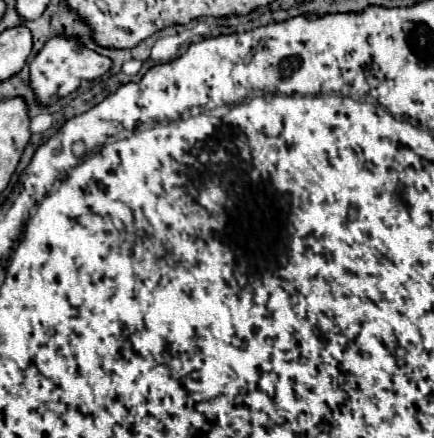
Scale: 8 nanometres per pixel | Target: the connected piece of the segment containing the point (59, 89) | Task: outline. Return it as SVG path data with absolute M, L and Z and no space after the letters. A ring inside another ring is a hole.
M57 35L53 39L49 39L43 49L35 55L35 59L31 61L31 85L35 89L37 101L41 105L51 105L55 103L59 97L69 95L71 91L75 91L81 83L81 79L97 79L101 75L105 75L111 69L113 61L105 55L99 55L97 51L87 49L85 45L81 45L81 41L77 37L69 37L69 35Z

